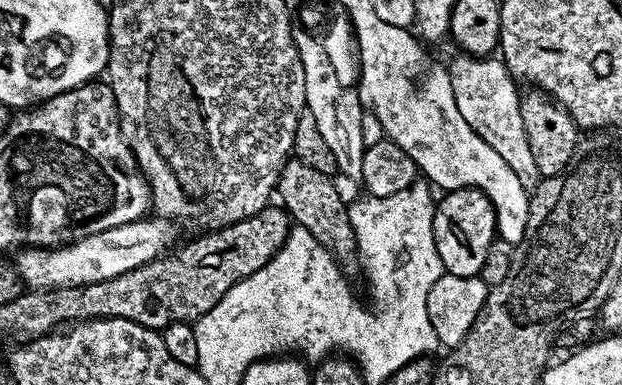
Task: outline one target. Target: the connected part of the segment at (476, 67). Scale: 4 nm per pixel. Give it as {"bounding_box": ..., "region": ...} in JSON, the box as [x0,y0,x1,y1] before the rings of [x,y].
{"bounding_box":[448,53,540,188],"region":[[[465,53],[458,55],[450,65],[448,76],[459,114],[480,138],[486,140],[486,143],[505,159],[524,188],[535,188],[539,184],[540,176],[534,155],[531,154],[525,124],[522,122],[523,112],[517,82],[499,58]]]}

